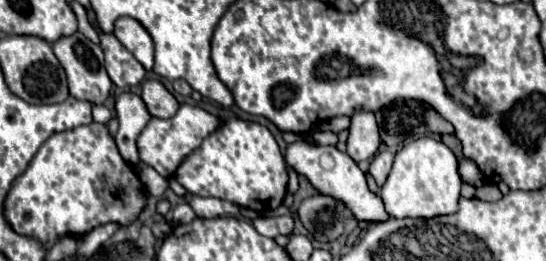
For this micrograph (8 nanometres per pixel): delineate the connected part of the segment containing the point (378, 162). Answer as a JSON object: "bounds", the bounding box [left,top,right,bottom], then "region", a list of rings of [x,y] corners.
{"bounds":[370,149,394,187],"region":[[[386,149],[386,151],[380,151],[380,153],[372,159],[372,163],[370,163],[370,175],[374,177],[374,181],[378,183],[378,187],[384,185],[388,173],[390,173],[390,169],[392,169],[392,161],[394,161],[394,153],[388,151],[388,149]]]}

